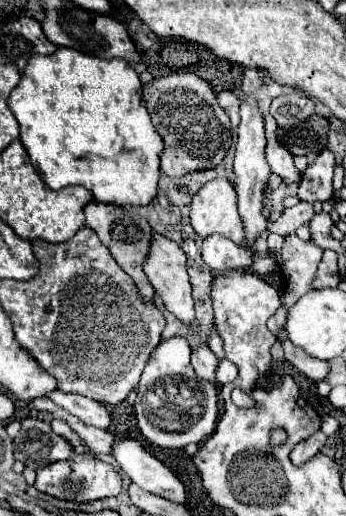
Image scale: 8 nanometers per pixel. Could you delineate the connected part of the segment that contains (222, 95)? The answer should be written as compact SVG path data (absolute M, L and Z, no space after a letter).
M221 91L217 95L219 105L225 109L225 113L231 119L231 125L237 127L239 125L239 98L235 91Z

